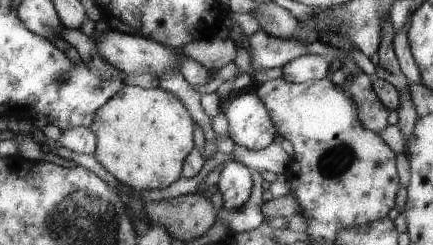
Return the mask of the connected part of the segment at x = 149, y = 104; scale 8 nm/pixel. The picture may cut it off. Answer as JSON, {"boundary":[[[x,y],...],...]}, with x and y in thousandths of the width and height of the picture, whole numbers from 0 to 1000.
{"boundary":[[[289,347],[222,457],[222,490],[210,514],[226,547],[219,649],[286,759],[298,759],[316,780],[386,767],[404,735],[418,727],[427,649],[453,600],[453,514],[436,449],[404,384],[381,371],[367,351],[335,363]]]}

